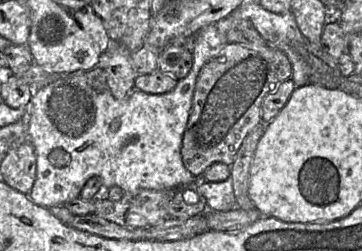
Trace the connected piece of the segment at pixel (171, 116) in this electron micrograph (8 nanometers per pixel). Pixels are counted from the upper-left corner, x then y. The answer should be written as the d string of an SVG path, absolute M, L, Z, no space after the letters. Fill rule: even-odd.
M217 23L202 28L192 43L193 65L188 75L177 81L176 87L164 94L149 94L133 90L127 99L117 100L110 90L96 91L86 81L85 71L77 71L35 90L29 103L30 121L28 141L36 154L36 176L29 199L36 205L51 208L79 198L85 183L93 176L101 179L104 190L119 186L125 193L141 189L174 190L195 182L198 192L206 200L207 211L230 211L237 208L231 176L221 182L208 182L197 179L183 165L181 145L190 111L196 80L204 64L213 58L228 41L219 31Z

